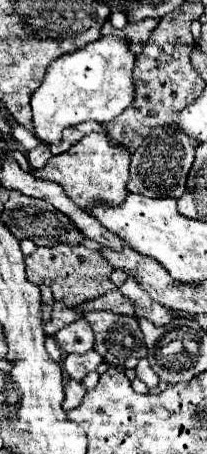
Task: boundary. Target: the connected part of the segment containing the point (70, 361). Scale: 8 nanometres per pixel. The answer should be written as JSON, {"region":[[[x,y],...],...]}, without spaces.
{"region":[[[90,349],[88,353],[70,353],[64,357],[64,371],[68,373],[70,379],[82,381],[90,371],[96,371],[96,367],[102,363],[102,357]]]}

